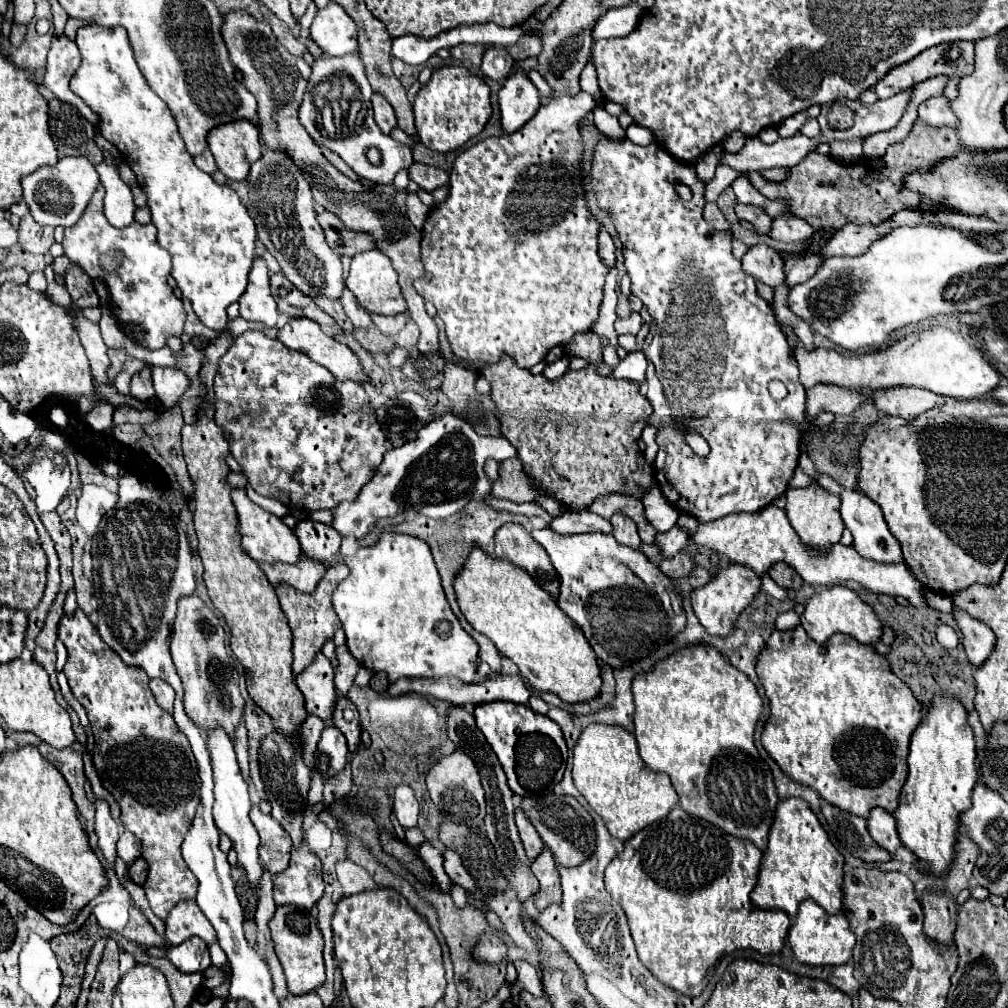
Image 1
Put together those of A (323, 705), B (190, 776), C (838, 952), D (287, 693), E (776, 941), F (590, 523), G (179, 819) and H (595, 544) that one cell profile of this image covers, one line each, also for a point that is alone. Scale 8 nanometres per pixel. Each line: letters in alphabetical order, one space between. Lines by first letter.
A
B G
C
D
E
F
H

